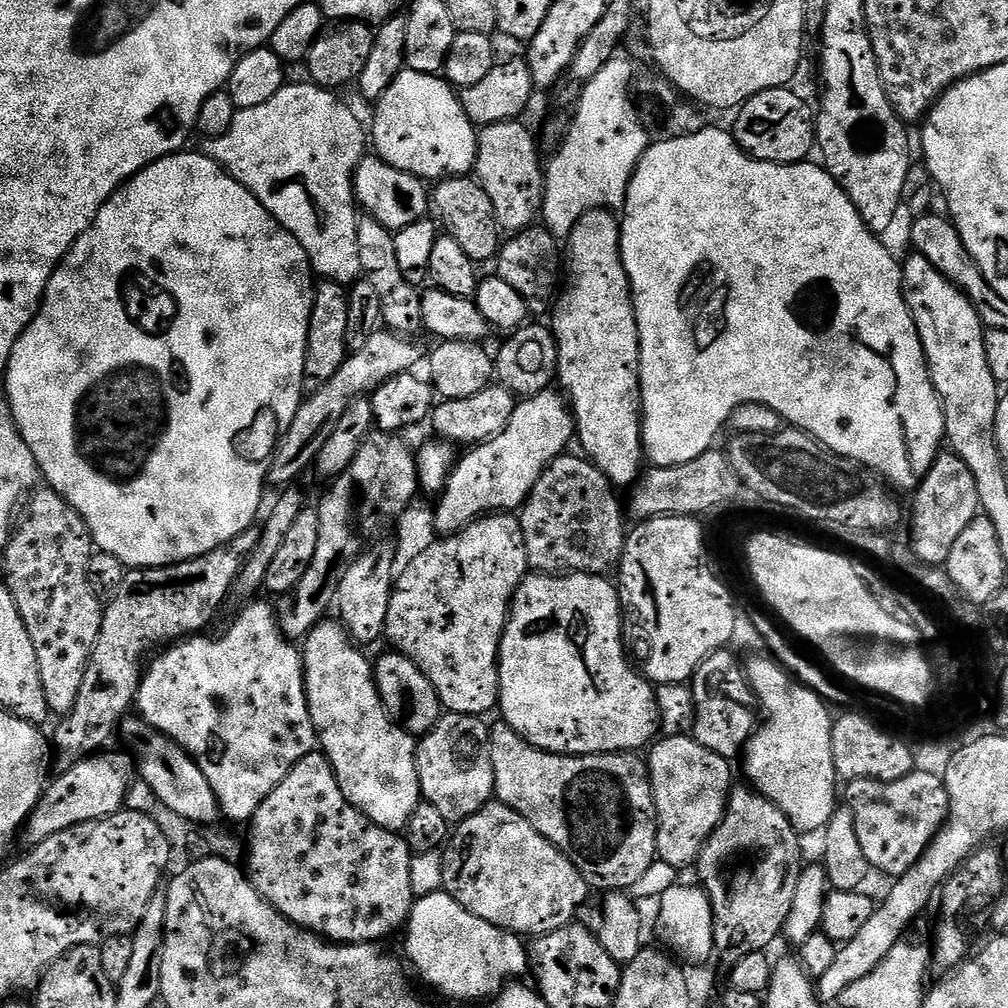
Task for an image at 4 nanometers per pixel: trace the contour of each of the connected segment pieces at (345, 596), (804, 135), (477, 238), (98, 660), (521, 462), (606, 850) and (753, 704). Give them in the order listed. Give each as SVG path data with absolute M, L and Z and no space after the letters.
M384 538L365 548L357 560L344 572L340 589L336 592L334 608L335 611L340 611L339 623L357 645L372 644L376 639L384 636L386 614L390 610L394 583L394 577L391 574L394 556L395 543L391 539Z
M791 87L771 88L745 104L736 116L734 135L740 149L762 162L799 164L807 161L816 148L816 118L814 108L807 104Z
M467 175L454 176L447 179L441 179L431 189L430 200L434 205L434 212L440 215L439 223L444 223L443 231L466 250L466 254L472 260L477 262L495 261L502 243L502 233L496 226L494 218L494 206L490 206L490 198L486 198L486 190L476 183L475 179Z
M253 526L198 558L161 568L125 571L122 586L104 608L98 642L94 642L86 674L82 674L78 700L61 719L64 721L57 726L56 733L51 733L50 744L54 749L57 773L70 770L85 756L97 755L107 745L104 743L112 735L117 735L122 721L133 711L146 657L161 646L171 645L207 629L204 627L219 614L228 592L230 596L235 589L238 574L254 546L258 546L259 537L260 528Z
M559 391L539 392L537 396L521 399L514 414L510 414L510 422L497 436L475 445L457 459L443 492L439 493L440 501L434 504L437 533L441 537L454 536L481 516L519 509L550 461L565 455L568 443L573 440L572 410Z
M503 722L491 725L488 753L494 770L495 799L522 814L522 818L542 834L542 838L549 840L566 859L574 862L589 889L601 888L604 894L624 892L632 889L634 882L650 870L658 858L656 807L652 784L648 781L648 766L639 755L559 756L557 752L544 752L533 744L527 744Z
M721 650L710 654L710 658L702 661L692 675L690 687L696 717L691 735L702 746L706 746L706 750L714 750L714 754L719 756L735 758L745 751L752 733L758 727L758 701L752 685L748 683L745 669L730 653Z

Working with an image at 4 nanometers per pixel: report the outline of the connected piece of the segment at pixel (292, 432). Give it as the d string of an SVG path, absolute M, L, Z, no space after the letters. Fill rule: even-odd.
M377 330L370 334L370 338L366 338L366 342L362 342L360 348L354 348L349 351L347 358L342 362L342 366L338 366L338 374L334 374L334 378L330 378L330 382L319 385L315 389L316 392L305 395L300 402L298 414L294 414L294 422L290 422L290 426L280 437L276 444L276 453L272 455L268 462L268 484L276 487L276 490L283 489L285 486L296 482L296 479L303 474L307 468L311 469L316 463L316 455L322 450L322 446L326 446L326 442L334 434L334 426L342 418L342 414L346 414L346 410L356 400L361 399L365 394L371 394L376 391L378 386L382 386L390 378L394 378L403 372L412 372L415 364L422 360L422 352L420 356L420 348L416 345L415 339L399 335L395 332L387 330Z

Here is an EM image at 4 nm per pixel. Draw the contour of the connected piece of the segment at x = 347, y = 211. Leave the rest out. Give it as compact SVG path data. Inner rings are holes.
M285 83L262 106L239 109L230 130L207 141L206 152L298 238L317 277L351 286L362 276L352 174L366 155L366 128L335 91L303 83Z

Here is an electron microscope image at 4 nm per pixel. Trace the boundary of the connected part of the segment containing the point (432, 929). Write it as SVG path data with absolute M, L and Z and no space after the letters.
M443 890L432 892L428 896L419 897L412 905L412 912L408 915L408 922L403 929L402 937L404 936L404 952L408 955L407 963L412 963L411 971L421 976L430 987L436 992L441 992L448 1000L484 1000L491 1001L493 996L496 996L513 978L520 978L520 975L529 971L530 965L528 962L528 948L525 941L517 936L515 932L504 932L498 926L490 926L490 922L482 922L482 918L478 918L474 914L470 914L470 910L466 910L466 906L462 906L454 899L449 892Z

